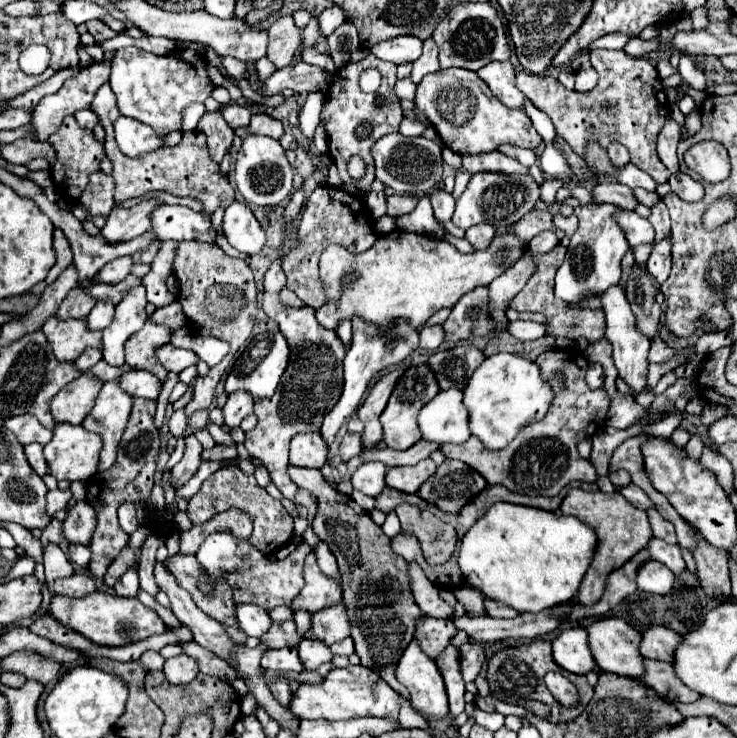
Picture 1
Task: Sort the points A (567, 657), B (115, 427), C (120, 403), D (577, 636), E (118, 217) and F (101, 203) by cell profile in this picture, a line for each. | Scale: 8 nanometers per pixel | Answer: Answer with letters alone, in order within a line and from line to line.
A D
B C
E
F

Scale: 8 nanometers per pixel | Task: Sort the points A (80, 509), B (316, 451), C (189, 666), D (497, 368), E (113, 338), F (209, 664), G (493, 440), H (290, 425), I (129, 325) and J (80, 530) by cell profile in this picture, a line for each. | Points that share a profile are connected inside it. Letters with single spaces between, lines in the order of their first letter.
A J
B
C
D G
E I
F
H

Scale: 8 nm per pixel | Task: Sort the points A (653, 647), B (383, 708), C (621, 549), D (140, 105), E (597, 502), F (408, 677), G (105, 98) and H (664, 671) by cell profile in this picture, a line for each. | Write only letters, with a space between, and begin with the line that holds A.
A
B
C E
D
F
G
H

